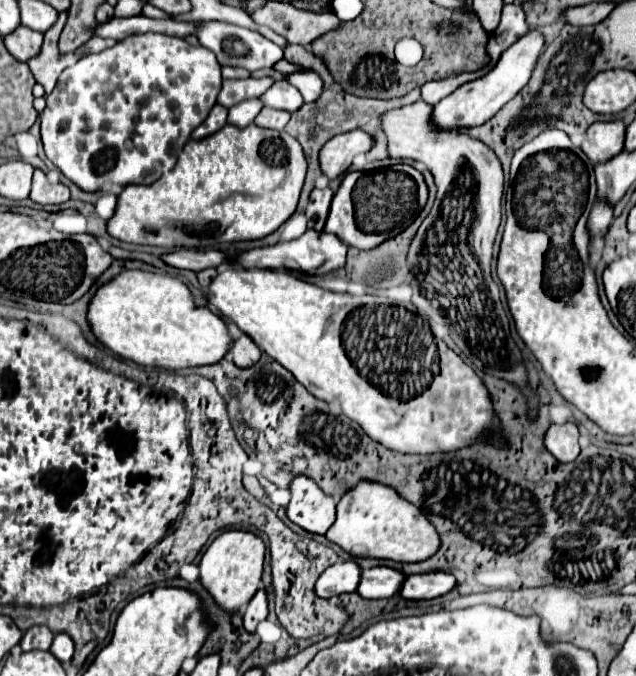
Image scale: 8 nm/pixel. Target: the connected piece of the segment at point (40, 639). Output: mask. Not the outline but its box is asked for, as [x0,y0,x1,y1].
[21,626,53,652]

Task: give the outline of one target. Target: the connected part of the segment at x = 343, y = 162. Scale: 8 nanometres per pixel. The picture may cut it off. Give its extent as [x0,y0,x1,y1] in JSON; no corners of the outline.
[319,130,373,180]

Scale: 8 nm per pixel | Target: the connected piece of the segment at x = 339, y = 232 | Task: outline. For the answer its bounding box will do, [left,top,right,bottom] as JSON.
[325,164,427,250]

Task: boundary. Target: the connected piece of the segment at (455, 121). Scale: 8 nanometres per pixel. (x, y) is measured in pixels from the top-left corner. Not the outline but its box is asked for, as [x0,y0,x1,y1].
[431,30,543,132]

